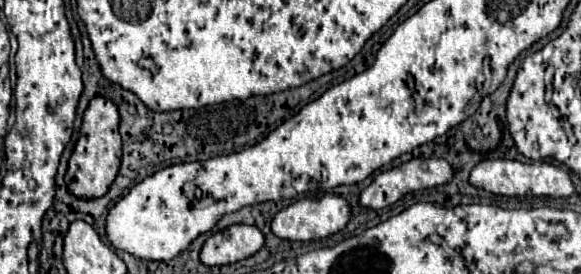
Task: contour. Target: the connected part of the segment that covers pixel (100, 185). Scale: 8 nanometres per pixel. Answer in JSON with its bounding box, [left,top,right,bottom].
[65,96,121,198]

